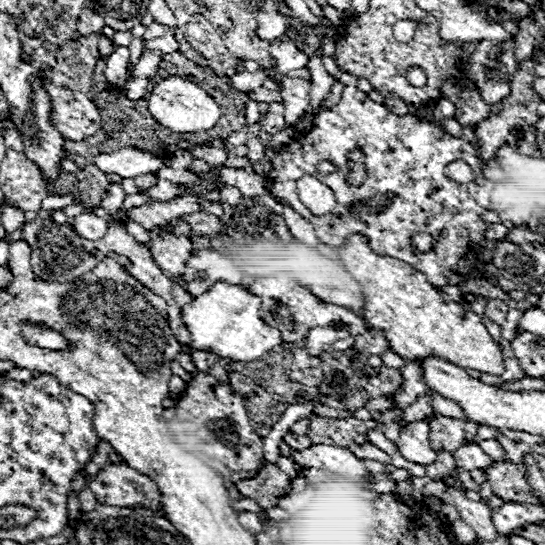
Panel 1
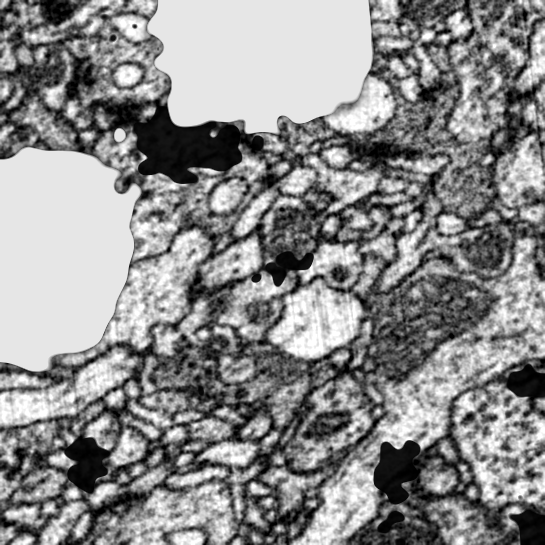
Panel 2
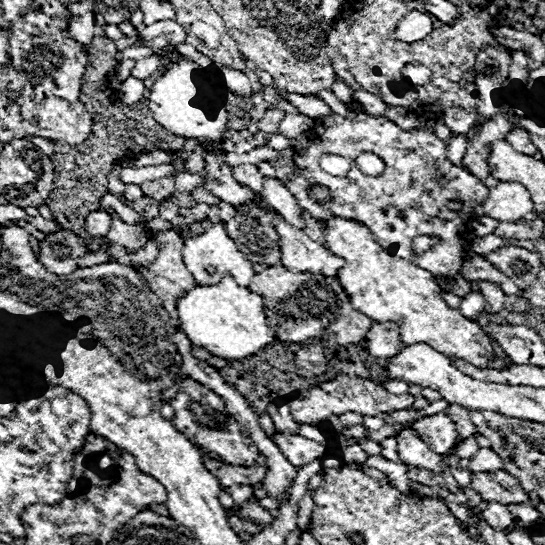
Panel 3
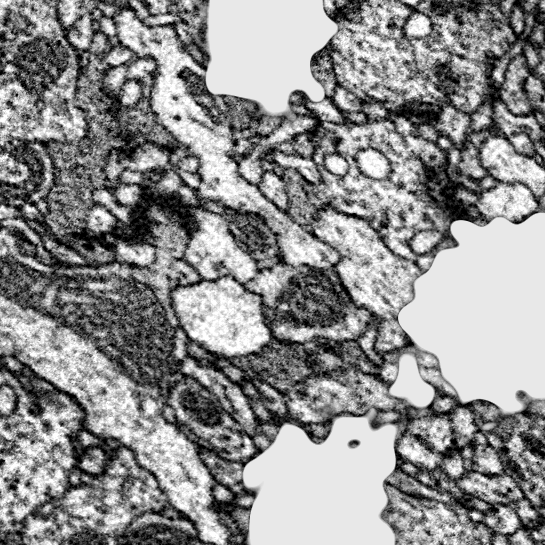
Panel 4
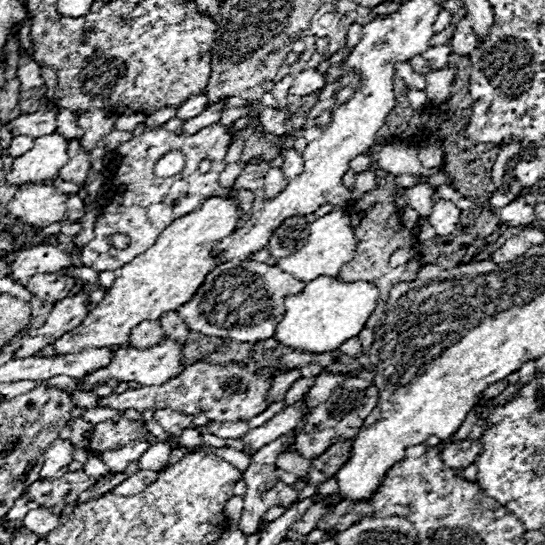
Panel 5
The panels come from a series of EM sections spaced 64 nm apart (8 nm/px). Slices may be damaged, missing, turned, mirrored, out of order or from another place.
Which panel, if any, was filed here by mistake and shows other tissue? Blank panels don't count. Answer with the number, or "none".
none

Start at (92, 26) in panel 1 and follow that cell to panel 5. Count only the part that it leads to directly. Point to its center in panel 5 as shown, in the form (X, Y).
(463, 41)

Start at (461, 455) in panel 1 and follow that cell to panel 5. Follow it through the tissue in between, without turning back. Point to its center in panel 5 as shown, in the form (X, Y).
(57, 457)

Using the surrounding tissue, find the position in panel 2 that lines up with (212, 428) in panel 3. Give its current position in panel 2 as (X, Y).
(332, 428)

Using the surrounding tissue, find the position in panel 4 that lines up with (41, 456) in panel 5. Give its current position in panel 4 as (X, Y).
(503, 456)

